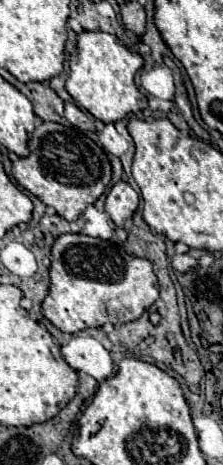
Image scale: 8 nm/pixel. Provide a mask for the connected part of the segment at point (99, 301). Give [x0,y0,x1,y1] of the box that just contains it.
[42,233,158,333]

